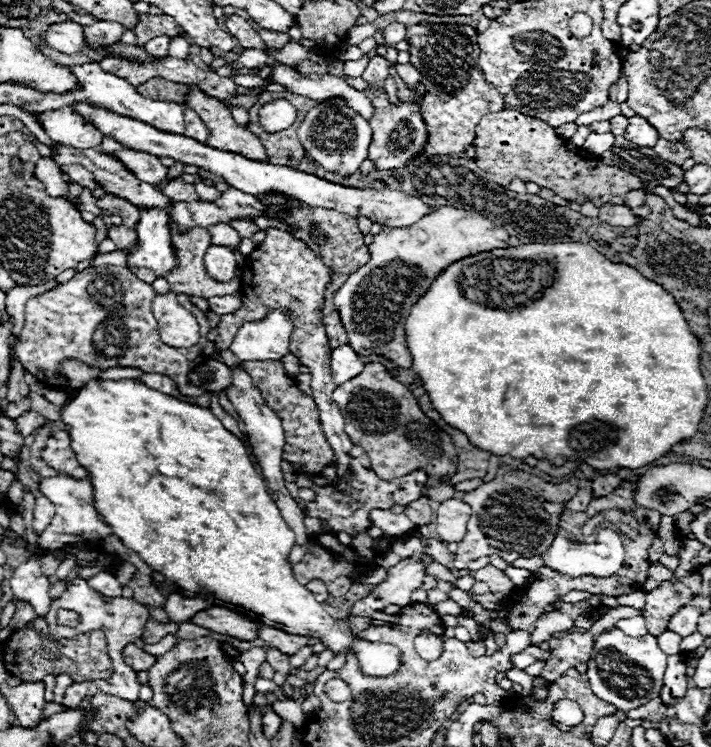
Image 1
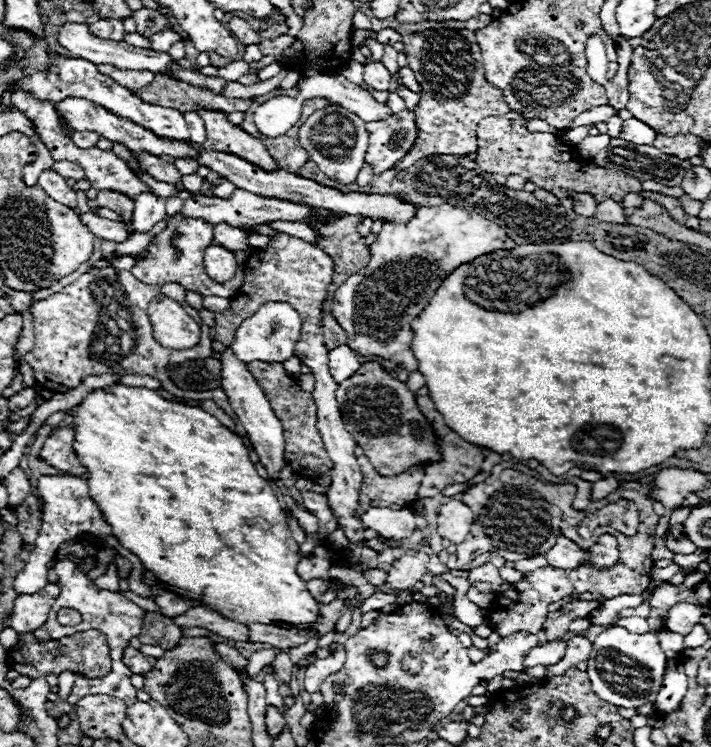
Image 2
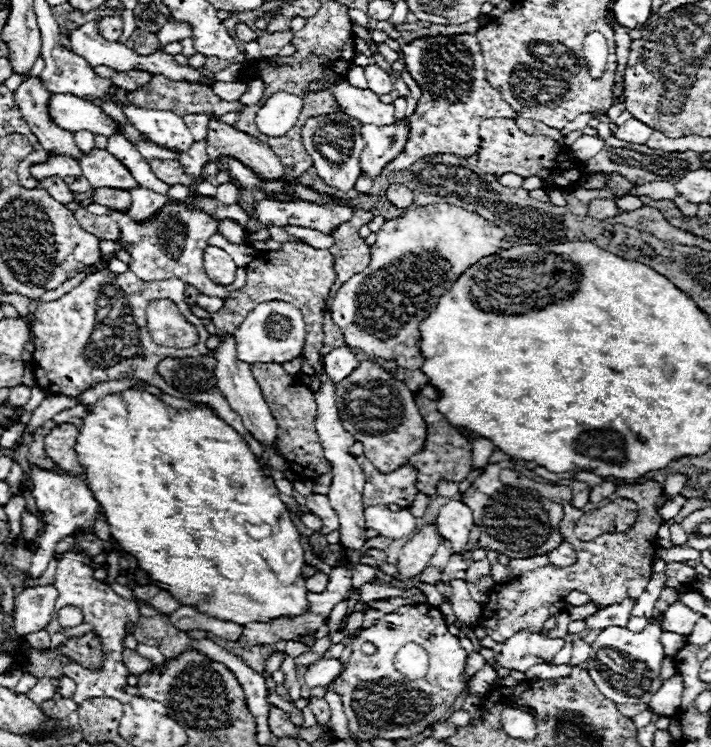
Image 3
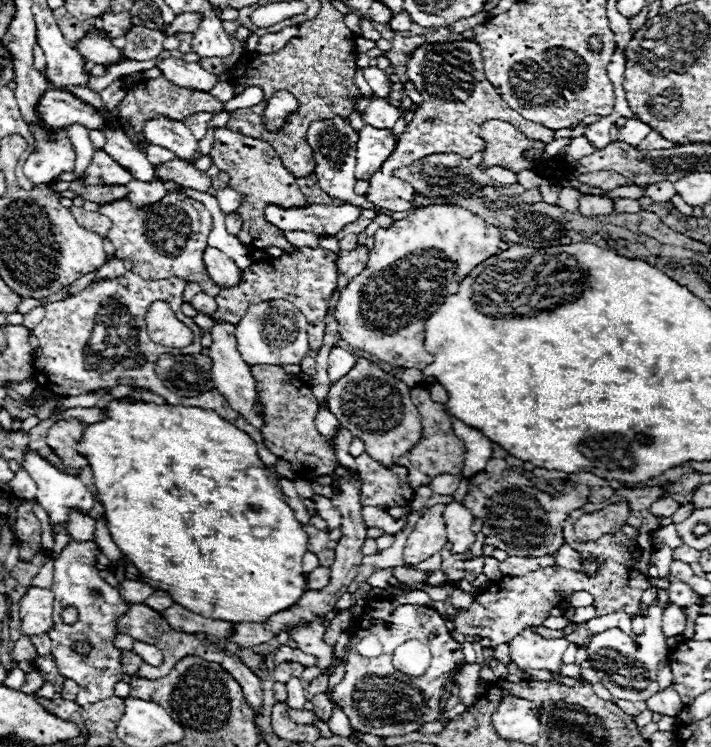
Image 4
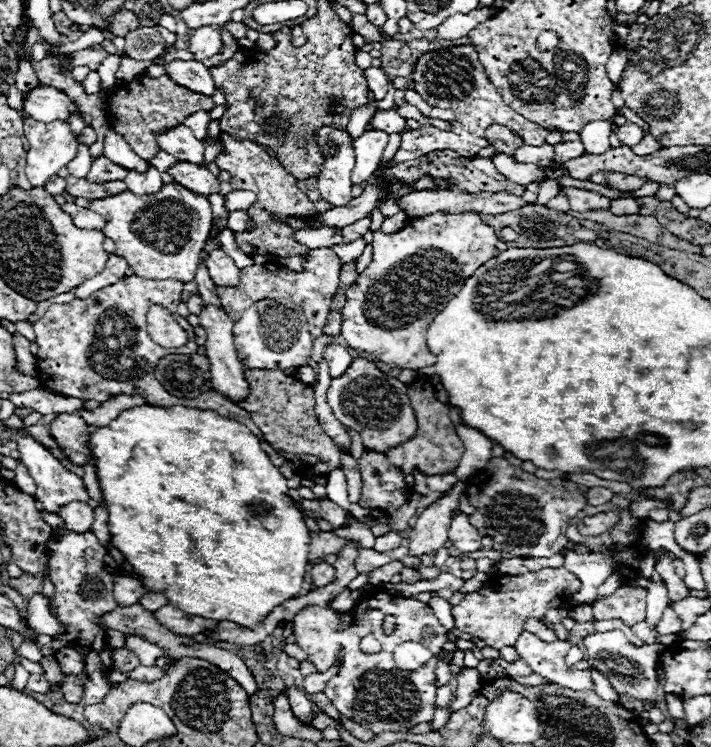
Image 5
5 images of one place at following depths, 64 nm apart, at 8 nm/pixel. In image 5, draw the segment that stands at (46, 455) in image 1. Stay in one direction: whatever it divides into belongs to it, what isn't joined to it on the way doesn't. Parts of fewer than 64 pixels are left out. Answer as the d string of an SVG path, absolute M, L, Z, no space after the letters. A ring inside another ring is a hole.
M78 412L58 414L58 418L50 424L50 436L56 440L64 456L76 466L84 466L90 460L90 450L86 448L88 434L90 428Z

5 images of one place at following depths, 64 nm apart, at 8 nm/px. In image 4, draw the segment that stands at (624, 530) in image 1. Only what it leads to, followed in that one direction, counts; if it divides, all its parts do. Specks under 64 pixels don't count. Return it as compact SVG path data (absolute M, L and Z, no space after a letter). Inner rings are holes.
M628 502L610 504L598 512L590 512L578 518L578 522L574 524L574 532L580 540L596 540L604 534L618 532L626 524L628 516L630 516Z

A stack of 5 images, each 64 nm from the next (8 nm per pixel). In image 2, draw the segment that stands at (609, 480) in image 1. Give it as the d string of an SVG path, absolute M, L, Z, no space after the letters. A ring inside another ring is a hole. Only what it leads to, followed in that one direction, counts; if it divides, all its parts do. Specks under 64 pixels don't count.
M602 478L598 482L592 484L592 500L602 500L608 494L612 494L618 488L618 480L616 478Z

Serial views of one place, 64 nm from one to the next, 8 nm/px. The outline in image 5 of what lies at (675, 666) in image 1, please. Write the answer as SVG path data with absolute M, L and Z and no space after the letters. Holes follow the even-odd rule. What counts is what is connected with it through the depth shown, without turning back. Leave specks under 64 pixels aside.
M668 692L668 694L664 694L664 704L666 704L666 714L668 714L670 718L674 718L674 720L680 720L680 718L684 716L684 710L682 710L682 700L680 700L680 696L676 696L676 694Z

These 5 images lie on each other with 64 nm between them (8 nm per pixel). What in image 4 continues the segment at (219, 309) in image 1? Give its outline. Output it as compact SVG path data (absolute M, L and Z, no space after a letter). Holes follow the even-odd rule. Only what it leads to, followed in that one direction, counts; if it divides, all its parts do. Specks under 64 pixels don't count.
M200 292L200 294L196 294L194 298L192 298L192 302L190 302L198 312L202 312L202 314L212 314L214 310L218 310L218 304L216 304L216 298L212 298L212 296L208 296L208 294L204 294L204 292Z

